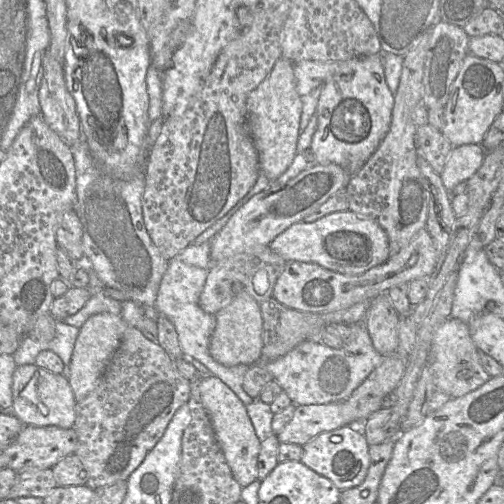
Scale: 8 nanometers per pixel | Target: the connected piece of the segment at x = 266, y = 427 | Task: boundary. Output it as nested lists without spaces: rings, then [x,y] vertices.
[[[210,242],[203,244],[192,243],[169,261],[166,273],[159,286],[155,305],[143,306],[144,313],[157,322],[158,313],[163,314],[173,323],[182,349],[182,358],[191,363],[202,377],[214,375],[221,379],[246,405],[248,416],[252,422],[257,437],[262,442],[272,434],[272,420],[274,413],[270,404],[260,399],[253,399],[243,389],[243,379],[246,371],[252,365],[239,364],[225,366],[217,362],[210,354],[210,338],[215,328],[215,315],[209,314],[199,306],[199,297],[204,288],[208,269],[212,261],[210,257]]]

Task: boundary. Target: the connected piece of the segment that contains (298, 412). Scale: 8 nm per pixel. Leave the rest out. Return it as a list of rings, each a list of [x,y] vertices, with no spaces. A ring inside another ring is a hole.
[[[331,402],[327,404],[313,405],[297,405],[291,421],[288,424],[286,424],[286,426],[279,433],[276,433],[275,435],[277,435],[277,438],[280,443],[293,443],[304,446],[313,438],[315,438],[323,432],[331,431],[345,425],[350,425],[350,423],[345,423],[345,419],[343,418],[341,413],[341,407],[342,402]]]

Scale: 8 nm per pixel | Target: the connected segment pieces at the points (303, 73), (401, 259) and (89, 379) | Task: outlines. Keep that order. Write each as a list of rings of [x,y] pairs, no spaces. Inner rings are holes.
[[[302,60],[293,64],[296,90],[302,97],[323,85],[338,68],[340,62],[318,62]]]
[[[424,228],[414,235],[407,245],[397,253],[392,253],[385,263],[373,267],[360,275],[346,276],[315,263],[287,262],[274,285],[272,297],[289,308],[304,312],[333,312],[346,309],[362,301],[371,301],[376,296],[385,294],[389,288],[395,285],[409,284],[412,280],[418,278],[427,279],[435,268],[438,255],[439,253],[434,247],[431,236]]]
[[[99,313],[89,317],[79,329],[72,353],[69,376],[69,384],[76,402],[83,400],[96,388],[114,352],[119,347],[127,327],[121,315]]]

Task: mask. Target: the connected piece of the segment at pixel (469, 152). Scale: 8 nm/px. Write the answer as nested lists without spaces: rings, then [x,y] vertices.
[[[480,144],[454,147],[440,174],[443,186],[450,194],[455,186],[470,179],[481,166],[486,151]]]

